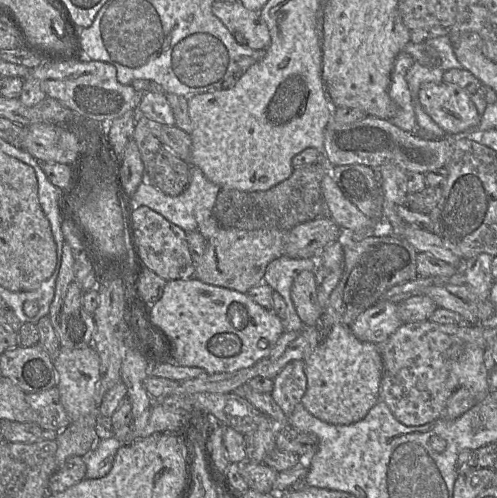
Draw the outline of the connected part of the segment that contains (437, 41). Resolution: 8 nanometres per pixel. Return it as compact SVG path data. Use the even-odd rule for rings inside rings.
M448 35L434 38L420 44L409 42L403 52L410 55L414 62L429 68L439 68L448 71L463 68L458 61Z

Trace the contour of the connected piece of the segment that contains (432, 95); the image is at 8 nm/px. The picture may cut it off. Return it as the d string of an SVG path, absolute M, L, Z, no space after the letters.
M427 82L418 96L425 113L447 134L468 131L480 122L471 95L456 84Z

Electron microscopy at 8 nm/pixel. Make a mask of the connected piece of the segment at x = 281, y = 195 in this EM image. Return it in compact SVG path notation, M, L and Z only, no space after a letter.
M324 156L324 158L314 164L294 168L292 175L288 179L266 191L247 192L233 188L221 188L217 195L212 215L217 220L221 228L236 228L247 231L264 229L288 231L304 222L328 216L326 214L326 203L321 189L321 182L327 168L330 168L330 165Z

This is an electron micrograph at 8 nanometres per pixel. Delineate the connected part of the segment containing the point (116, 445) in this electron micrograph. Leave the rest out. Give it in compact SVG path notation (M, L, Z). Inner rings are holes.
M114 436L105 437L82 456L87 468L85 479L98 479L106 476L110 472L115 455L122 444Z

